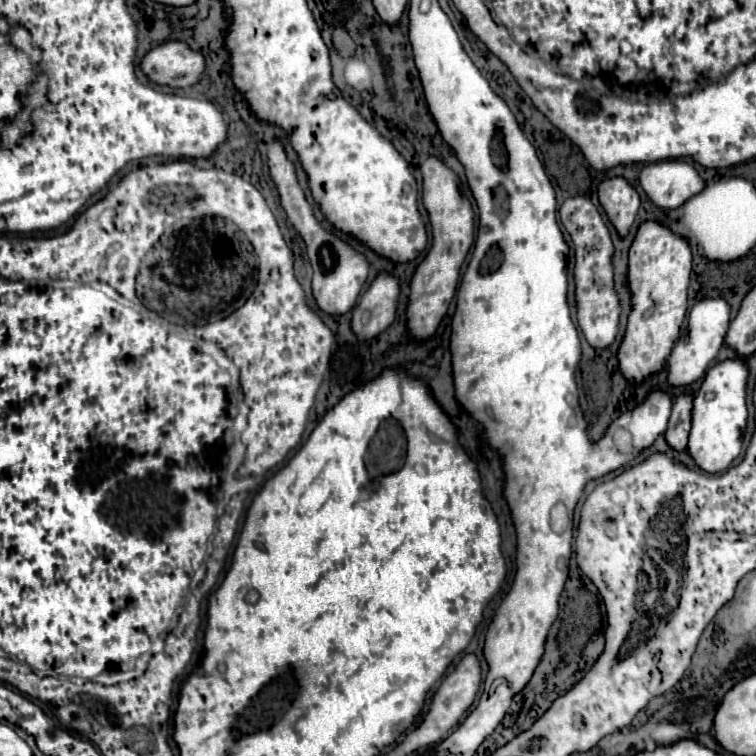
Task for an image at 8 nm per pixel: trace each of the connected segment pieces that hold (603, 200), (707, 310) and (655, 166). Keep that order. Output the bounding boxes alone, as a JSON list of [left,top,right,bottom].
[[598,178,640,238],[668,298,730,386],[640,159,704,208]]

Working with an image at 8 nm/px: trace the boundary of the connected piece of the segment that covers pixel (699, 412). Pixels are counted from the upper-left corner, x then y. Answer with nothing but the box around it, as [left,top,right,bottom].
[688,360,746,474]

